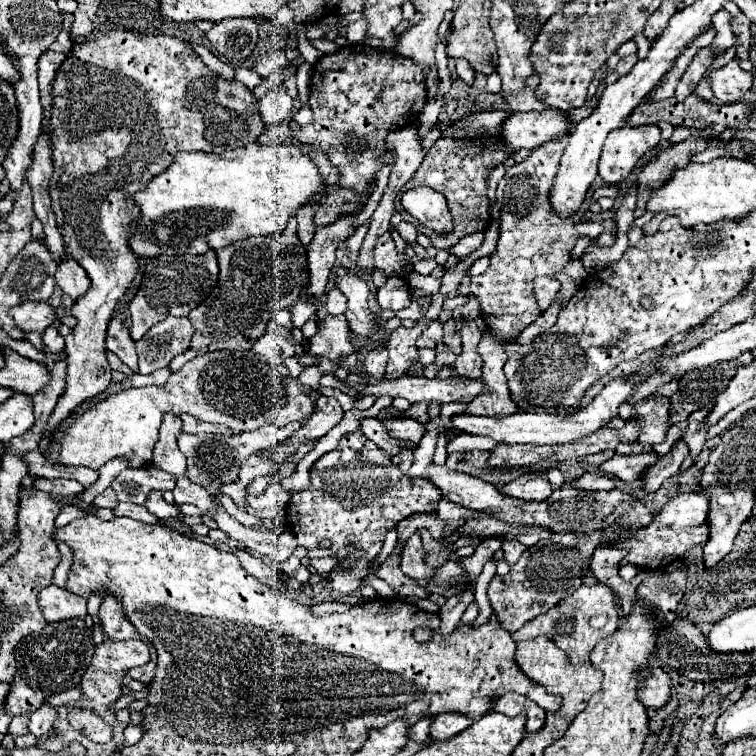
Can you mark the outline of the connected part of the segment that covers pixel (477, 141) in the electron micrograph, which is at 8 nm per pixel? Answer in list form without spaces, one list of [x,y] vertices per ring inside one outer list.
[[[479,110],[479,112],[463,116],[461,120],[455,120],[451,124],[451,128],[457,128],[459,134],[457,136],[443,134],[427,150],[427,154],[425,154],[421,166],[417,168],[417,172],[413,174],[413,178],[403,186],[403,192],[409,188],[415,188],[415,186],[429,186],[429,188],[441,192],[447,198],[449,210],[453,212],[453,218],[455,218],[455,230],[451,234],[447,234],[443,238],[441,234],[423,230],[425,226],[405,212],[402,207],[400,201],[402,190],[397,193],[395,210],[402,215],[404,220],[412,222],[419,233],[425,234],[435,248],[449,248],[449,242],[457,242],[459,238],[463,238],[467,234],[487,228],[489,222],[485,222],[483,216],[489,214],[489,200],[481,192],[481,180],[485,180],[485,172],[489,168],[503,164],[507,158],[511,158],[515,154],[515,150],[499,148],[499,144],[495,144],[495,140],[491,140],[491,136],[495,136],[495,132],[499,132],[499,124],[503,124],[503,120],[507,120],[507,116],[511,116],[511,112],[507,112],[507,110]]]

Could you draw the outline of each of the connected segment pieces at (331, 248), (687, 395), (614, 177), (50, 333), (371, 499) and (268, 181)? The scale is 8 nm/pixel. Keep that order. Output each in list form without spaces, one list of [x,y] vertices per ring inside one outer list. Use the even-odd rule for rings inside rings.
[[[343,216],[329,226],[319,226],[315,230],[313,242],[307,246],[309,256],[307,298],[315,304],[319,304],[321,296],[327,292],[327,282],[331,274],[331,264],[335,264],[337,246],[355,232],[353,220],[355,216]]]
[[[749,352],[739,356],[739,360],[727,360],[727,364],[711,364],[711,368],[699,368],[699,372],[687,372],[683,380],[679,380],[679,390],[671,396],[671,420],[669,424],[677,424],[687,420],[689,414],[699,408],[713,408],[715,396],[727,388],[733,380],[739,366],[745,366],[753,360]]]
[[[623,126],[613,130],[601,152],[599,176],[607,184],[623,182],[643,158],[645,152],[655,148],[661,140],[661,130],[657,126]]]
[[[57,318],[43,334],[43,352],[45,354],[55,354],[55,352],[61,352],[65,348],[65,338],[57,332],[57,326],[61,324],[61,320]]]
[[[353,432],[347,434],[345,438],[341,438],[339,444],[347,444],[341,446],[341,450],[333,450],[327,452],[325,456],[321,456],[313,466],[311,466],[311,484],[309,488],[301,490],[301,492],[293,492],[289,506],[287,506],[287,526],[289,530],[297,536],[299,546],[305,546],[309,552],[309,558],[323,558],[323,556],[333,556],[337,560],[335,564],[335,572],[331,576],[331,588],[337,590],[339,594],[351,594],[355,592],[363,578],[369,574],[369,564],[373,562],[373,558],[379,554],[385,534],[397,526],[401,520],[405,520],[407,516],[413,514],[431,514],[437,510],[439,506],[439,488],[435,488],[435,484],[431,484],[431,480],[427,478],[411,478],[405,472],[399,472],[395,468],[395,464],[389,460],[389,456],[377,446],[373,444],[369,438],[365,438],[363,432]],[[349,444],[363,444],[363,450],[353,450],[353,446]],[[365,444],[373,444],[373,464],[369,466],[355,466],[355,464],[365,464]],[[321,538],[329,538],[333,542],[331,548],[323,550],[319,548],[319,540]],[[357,552],[361,552],[361,556],[355,560],[355,564],[351,564],[349,568],[343,568],[343,562],[351,560]]]
[[[253,142],[245,148],[235,148],[223,154],[179,152],[165,172],[155,176],[145,190],[133,196],[141,206],[143,220],[129,244],[139,258],[145,258],[159,254],[203,254],[249,236],[281,234],[289,218],[297,216],[297,210],[321,192],[325,192],[325,182],[315,162],[295,144],[279,142],[275,146],[267,146]]]

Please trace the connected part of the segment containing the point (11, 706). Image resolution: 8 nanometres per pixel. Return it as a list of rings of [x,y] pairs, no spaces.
[[[65,620],[47,624],[41,632],[25,636],[15,648],[17,674],[5,700],[5,712],[9,712],[11,716],[31,714],[35,712],[35,708],[43,704],[43,698],[47,698],[49,694],[79,686],[83,672],[91,664],[93,652],[95,652],[93,634],[83,620]]]

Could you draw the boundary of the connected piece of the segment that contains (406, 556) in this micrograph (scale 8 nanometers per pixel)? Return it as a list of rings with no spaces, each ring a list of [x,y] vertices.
[[[415,534],[407,540],[407,550],[401,554],[401,570],[405,576],[411,578],[433,578],[435,570],[423,562],[423,542],[421,536]]]

